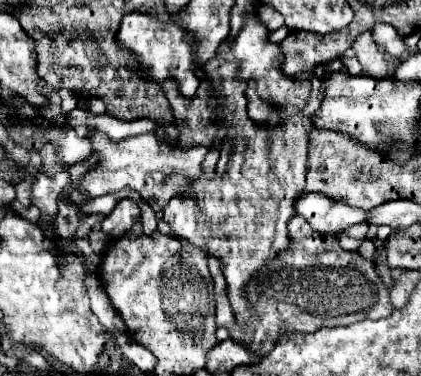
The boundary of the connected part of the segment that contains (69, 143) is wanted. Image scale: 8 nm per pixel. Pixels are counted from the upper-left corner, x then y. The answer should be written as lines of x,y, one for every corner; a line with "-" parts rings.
68,130
62,140
62,164
72,166
74,162
82,162
82,158
90,158
90,154
98,154
98,166
94,166
94,170
86,174
85,179
74,179
69,183
73,191
69,199
82,204
98,194
114,194
122,188
134,188
142,194
144,202
150,204
154,212
160,212
172,194
184,194
194,182
200,180
200,162
204,160
206,152
208,148
200,146
184,150
178,146
172,148
168,144
160,144
154,134
140,134
114,142
98,130
90,131
87,136
76,136

